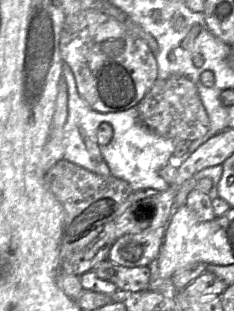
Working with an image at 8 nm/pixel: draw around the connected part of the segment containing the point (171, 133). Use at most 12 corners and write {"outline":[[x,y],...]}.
{"outline":[[157,78],[137,104],[154,133],[195,141],[209,129],[196,85]]}

